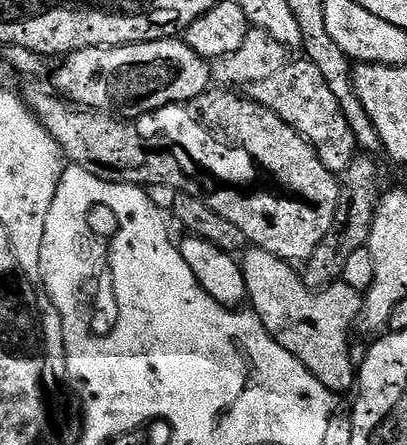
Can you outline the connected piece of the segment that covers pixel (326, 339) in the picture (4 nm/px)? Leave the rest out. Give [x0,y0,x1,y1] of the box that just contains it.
[241,247,363,394]

